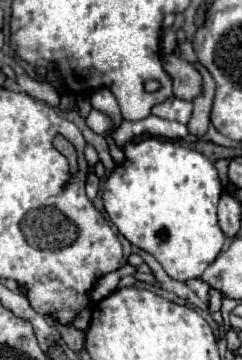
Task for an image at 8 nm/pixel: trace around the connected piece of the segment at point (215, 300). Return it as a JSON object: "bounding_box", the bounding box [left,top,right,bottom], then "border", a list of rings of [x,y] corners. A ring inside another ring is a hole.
{"bounding_box":[208,289,224,329],"border":[[[210,289],[208,293],[208,305],[210,305],[210,311],[214,315],[214,319],[220,323],[220,327],[224,329],[224,321],[222,321],[222,315],[220,315],[220,305],[222,305],[222,293],[218,293],[218,289]]]}

